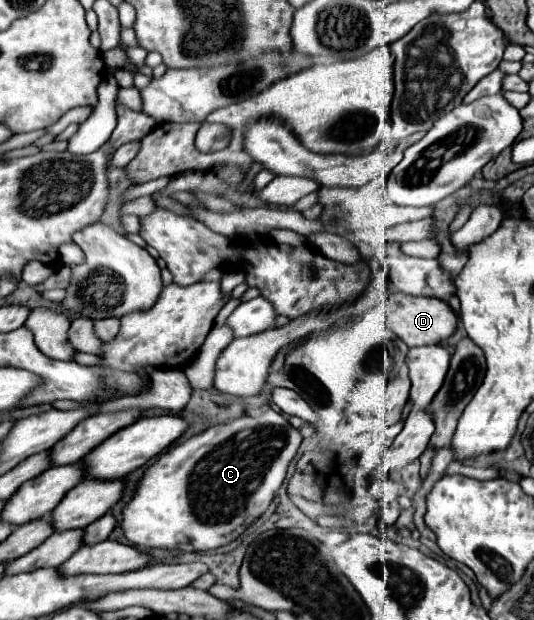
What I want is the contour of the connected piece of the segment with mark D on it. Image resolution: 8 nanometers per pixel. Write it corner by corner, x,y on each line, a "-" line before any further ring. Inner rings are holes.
392,293
384,303
384,311
386,311
388,329
396,333
398,339
402,339
408,347
430,345
430,343
438,343
440,339
448,339
456,331
456,323
458,323
458,317
450,309
450,305
434,297
410,297
404,293

